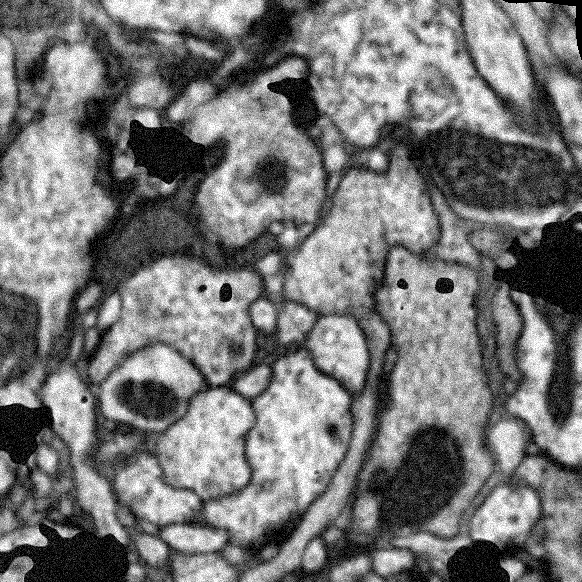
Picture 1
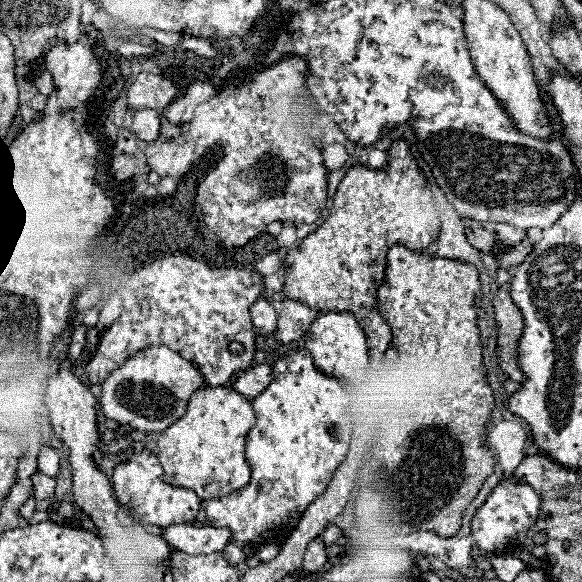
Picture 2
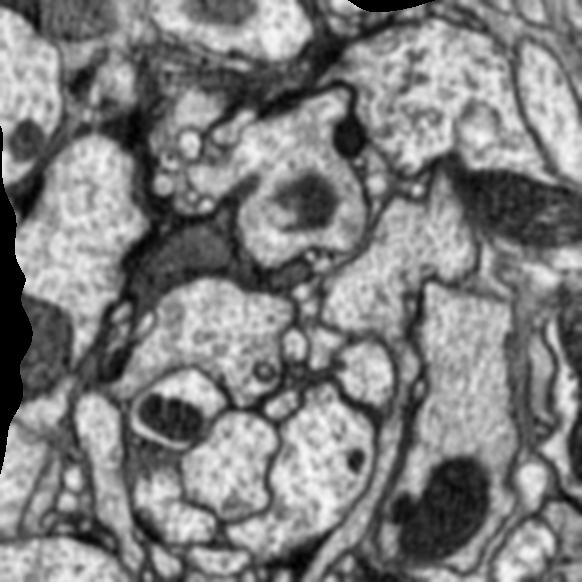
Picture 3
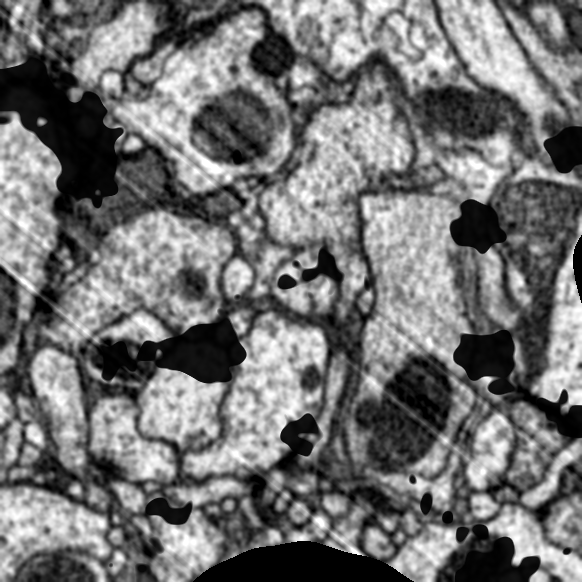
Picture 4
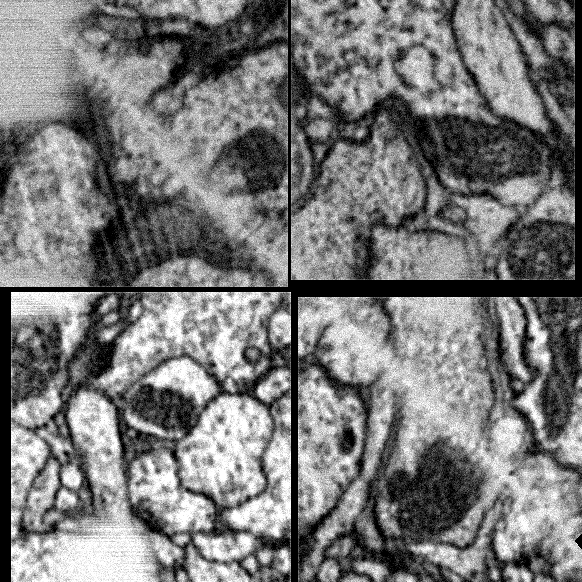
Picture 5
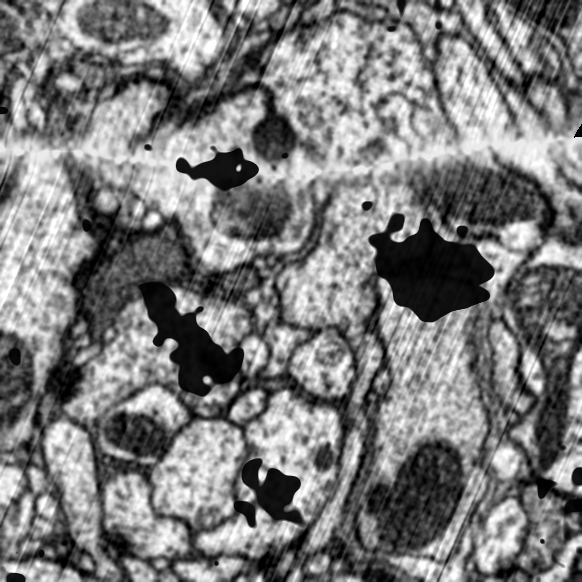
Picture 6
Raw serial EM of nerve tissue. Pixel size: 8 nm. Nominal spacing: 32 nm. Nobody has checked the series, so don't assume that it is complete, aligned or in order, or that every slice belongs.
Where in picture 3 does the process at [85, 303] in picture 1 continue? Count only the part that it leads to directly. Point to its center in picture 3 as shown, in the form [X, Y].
[123, 313]

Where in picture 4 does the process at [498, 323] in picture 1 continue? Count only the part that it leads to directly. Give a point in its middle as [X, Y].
[503, 311]

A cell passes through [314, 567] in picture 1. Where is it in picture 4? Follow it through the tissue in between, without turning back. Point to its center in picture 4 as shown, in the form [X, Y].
[300, 513]

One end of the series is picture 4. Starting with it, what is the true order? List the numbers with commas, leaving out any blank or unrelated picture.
4, 6, 5, 3, 2, 1

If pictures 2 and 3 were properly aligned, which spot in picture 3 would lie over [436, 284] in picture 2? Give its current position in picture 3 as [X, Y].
[469, 322]

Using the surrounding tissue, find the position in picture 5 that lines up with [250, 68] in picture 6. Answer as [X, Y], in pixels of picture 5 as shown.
[273, 23]

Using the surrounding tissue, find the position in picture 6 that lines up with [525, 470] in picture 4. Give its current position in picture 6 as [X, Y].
[536, 555]

